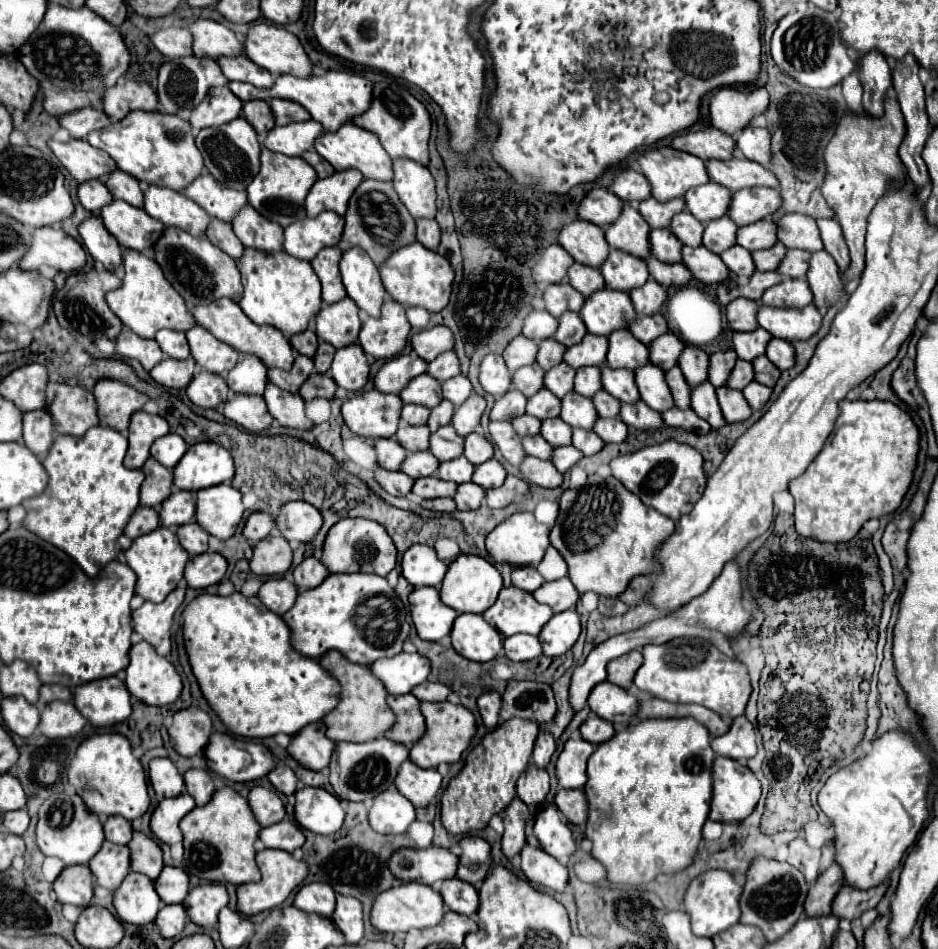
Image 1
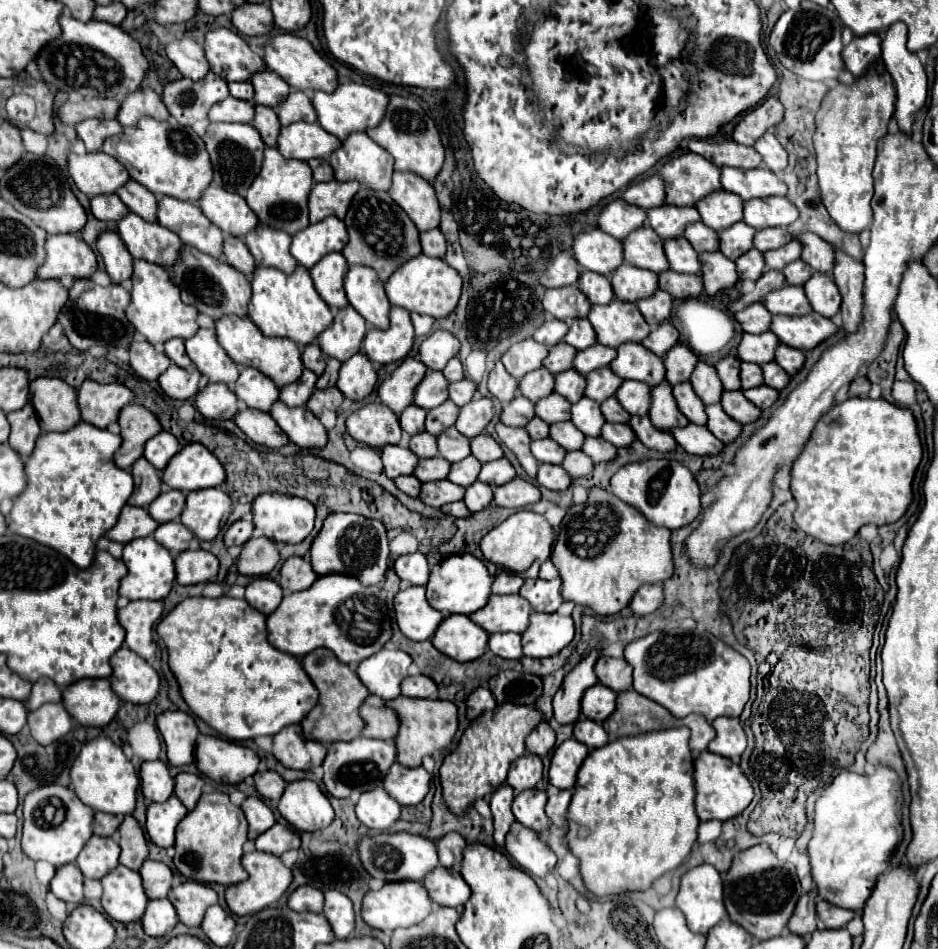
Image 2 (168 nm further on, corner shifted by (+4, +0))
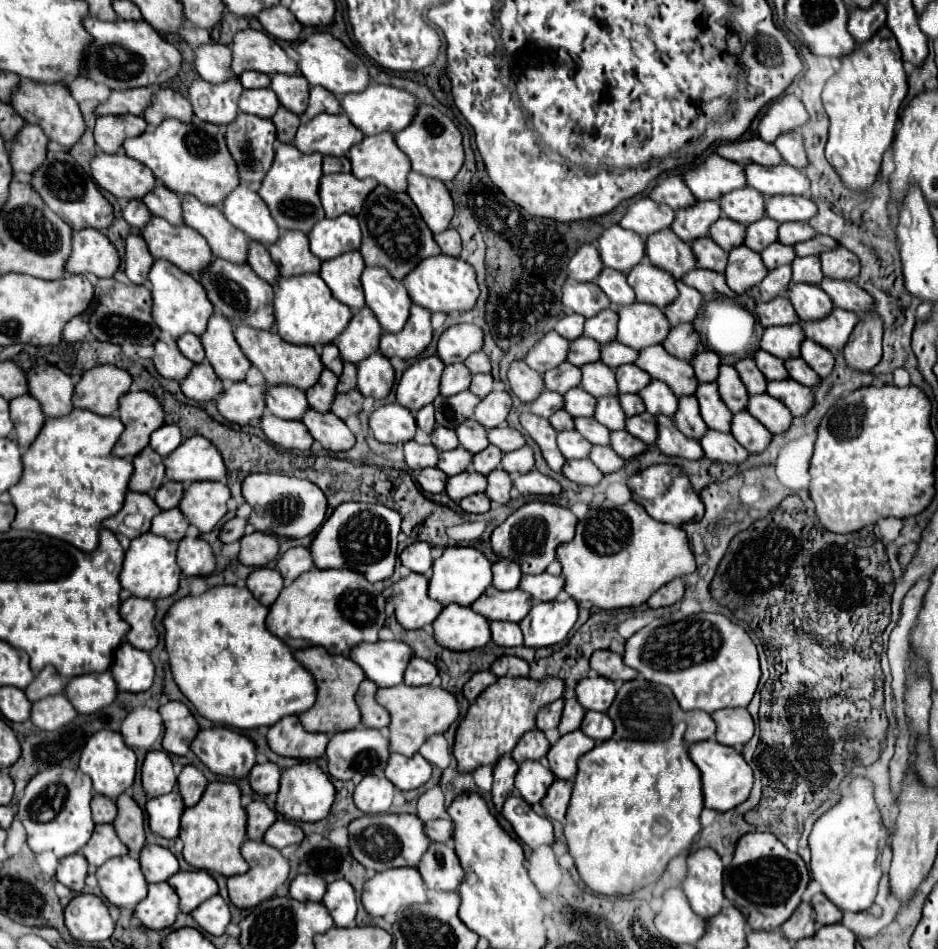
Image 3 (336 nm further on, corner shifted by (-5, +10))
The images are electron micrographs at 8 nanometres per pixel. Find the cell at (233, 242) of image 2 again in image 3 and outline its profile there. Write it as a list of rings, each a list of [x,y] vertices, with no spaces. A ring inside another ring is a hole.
[[[251,242],[251,246],[249,246],[249,260],[247,260],[247,264],[253,268],[253,272],[255,272],[261,280],[269,282],[271,286],[275,286],[275,284],[277,284],[279,270],[277,270],[275,262],[271,260],[269,250],[267,250],[263,244]]]

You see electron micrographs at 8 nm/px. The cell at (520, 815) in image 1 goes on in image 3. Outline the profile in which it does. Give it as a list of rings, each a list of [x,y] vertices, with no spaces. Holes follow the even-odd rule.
[[[509,754],[501,756],[497,760],[497,764],[493,766],[493,790],[491,790],[491,794],[493,794],[493,804],[497,810],[501,810],[503,802],[513,794],[513,790],[515,790],[513,782],[515,782],[517,770],[519,770],[519,764]]]

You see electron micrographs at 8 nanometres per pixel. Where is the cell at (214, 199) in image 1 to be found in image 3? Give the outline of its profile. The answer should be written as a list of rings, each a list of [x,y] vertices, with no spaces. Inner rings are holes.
[[[243,184],[225,198],[223,214],[235,228],[243,230],[251,240],[263,246],[271,246],[281,238],[281,232],[275,220],[269,216],[261,196],[247,190]]]

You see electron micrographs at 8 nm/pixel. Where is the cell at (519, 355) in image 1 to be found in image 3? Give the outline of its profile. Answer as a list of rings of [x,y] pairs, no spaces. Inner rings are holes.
[[[549,332],[545,338],[539,340],[539,344],[535,344],[529,350],[529,354],[525,356],[525,364],[529,364],[533,370],[541,374],[553,370],[567,360],[569,344],[571,342],[567,338],[559,336],[557,332]]]

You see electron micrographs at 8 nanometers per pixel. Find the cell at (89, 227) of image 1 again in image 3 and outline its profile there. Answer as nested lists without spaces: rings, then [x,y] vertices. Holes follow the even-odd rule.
[[[129,236],[125,240],[125,274],[133,284],[147,284],[149,268],[155,258],[151,256],[143,236]]]

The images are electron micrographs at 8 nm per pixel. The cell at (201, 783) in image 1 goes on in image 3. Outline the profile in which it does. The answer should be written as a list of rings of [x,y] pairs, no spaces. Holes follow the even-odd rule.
[[[185,766],[177,776],[177,784],[179,784],[179,794],[183,796],[185,806],[193,806],[199,802],[201,794],[205,792],[207,780],[195,766]]]

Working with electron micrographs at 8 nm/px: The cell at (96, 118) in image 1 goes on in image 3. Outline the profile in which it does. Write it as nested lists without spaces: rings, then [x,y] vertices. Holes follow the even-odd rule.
[[[99,116],[95,126],[95,142],[105,154],[117,154],[127,138],[141,136],[147,128],[143,116]]]

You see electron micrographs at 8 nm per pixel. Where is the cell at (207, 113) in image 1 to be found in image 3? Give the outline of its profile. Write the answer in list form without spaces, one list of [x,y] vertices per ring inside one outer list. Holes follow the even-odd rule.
[[[271,88],[261,90],[243,90],[239,98],[239,110],[245,114],[255,114],[261,118],[273,118],[273,114],[279,108],[277,94]]]

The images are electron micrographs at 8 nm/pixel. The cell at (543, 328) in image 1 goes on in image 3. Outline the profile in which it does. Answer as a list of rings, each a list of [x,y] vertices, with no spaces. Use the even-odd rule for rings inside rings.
[[[567,314],[565,318],[561,318],[555,326],[555,330],[565,336],[567,340],[575,340],[577,336],[583,334],[583,322],[585,318],[581,314]]]

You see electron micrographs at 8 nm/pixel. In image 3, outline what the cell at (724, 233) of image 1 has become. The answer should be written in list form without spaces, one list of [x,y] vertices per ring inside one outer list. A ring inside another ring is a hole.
[[[763,218],[759,222],[753,222],[747,226],[747,238],[745,238],[745,246],[749,246],[751,250],[765,250],[769,244],[777,242],[777,230],[779,230],[779,222],[771,220],[771,218]]]

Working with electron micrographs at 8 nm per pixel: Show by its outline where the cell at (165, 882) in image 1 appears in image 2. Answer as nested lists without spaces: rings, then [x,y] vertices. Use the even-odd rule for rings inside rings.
[[[148,860],[140,868],[140,876],[144,880],[144,890],[146,890],[150,900],[168,898],[168,892],[172,888],[172,878],[174,876],[172,876],[172,870],[166,864]]]

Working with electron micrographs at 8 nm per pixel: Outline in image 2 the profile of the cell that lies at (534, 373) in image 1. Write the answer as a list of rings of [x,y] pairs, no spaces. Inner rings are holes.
[[[538,368],[538,370],[532,370],[528,372],[522,380],[520,380],[520,392],[536,402],[548,394],[552,394],[552,382],[554,382],[554,376],[546,370],[546,368]]]

